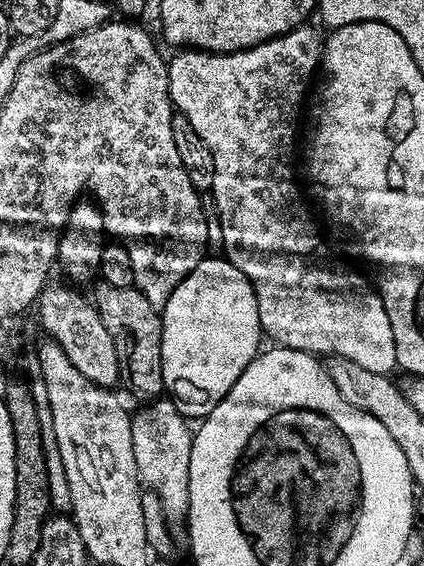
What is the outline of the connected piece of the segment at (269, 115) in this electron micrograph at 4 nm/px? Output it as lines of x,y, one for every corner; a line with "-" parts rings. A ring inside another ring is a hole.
303,25
284,33
275,39
264,41
255,47
249,47
243,51
199,51
197,49
178,49
173,52
174,56
169,56
168,66
170,69
170,101
175,108
192,121
192,129
200,133
204,145
212,153
212,161
216,165
216,177
214,178
214,207
218,210
218,227
222,230
222,247
225,258
229,259
244,277
254,287
256,293
256,305
260,313
260,325
267,340
273,341
280,347
291,347
297,351
308,351
315,357
337,357
356,361
356,365
370,370
372,373
390,375
398,367
396,361
396,341
392,337
392,321
388,321
388,313
384,309
382,299
378,296
377,290
362,275
357,275
350,267
345,267
342,263
337,263
330,256
330,251
326,248
326,243
322,240
322,235
318,232
318,227
314,224
314,219
310,216
310,211
306,208
306,203
302,200
302,195
298,192
298,183
294,180
294,138
298,135
298,110
302,107
302,102
306,99
306,90
310,87
310,78
314,71
319,70
322,62
322,49
324,46
323,36
318,36
317,26

